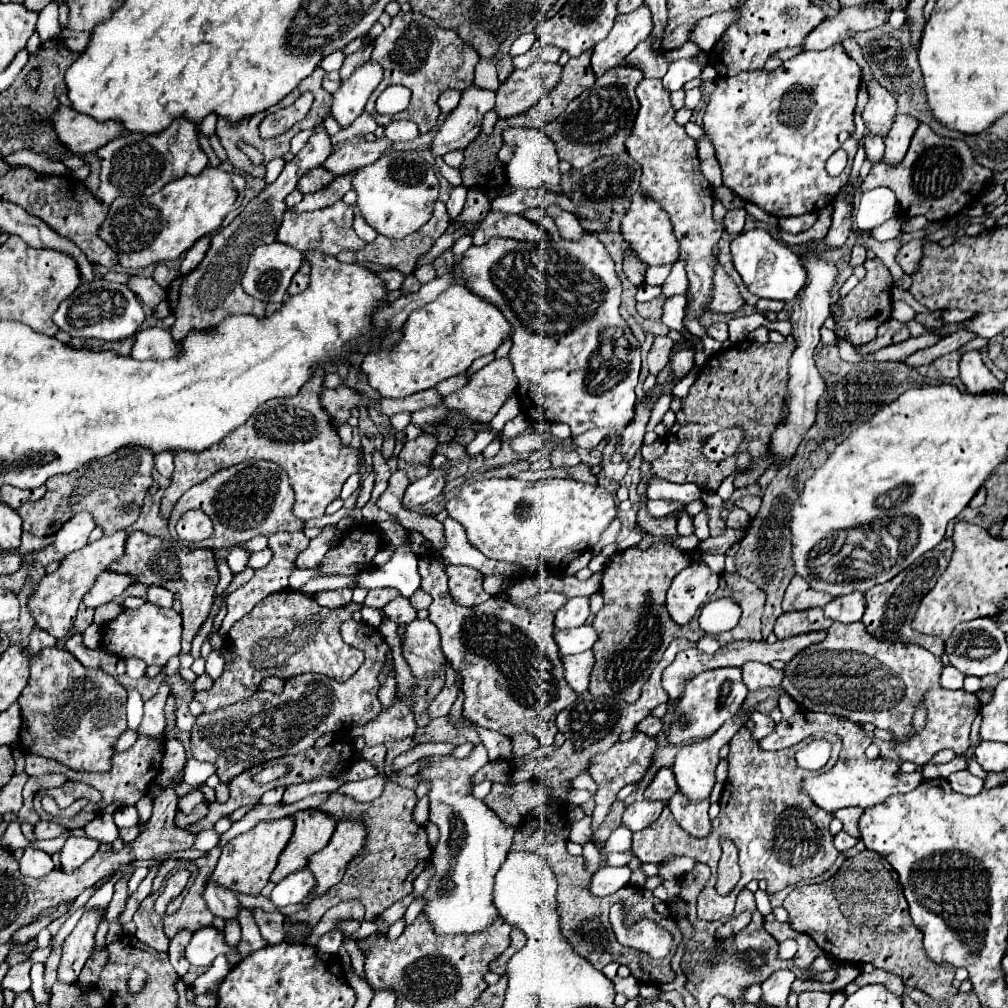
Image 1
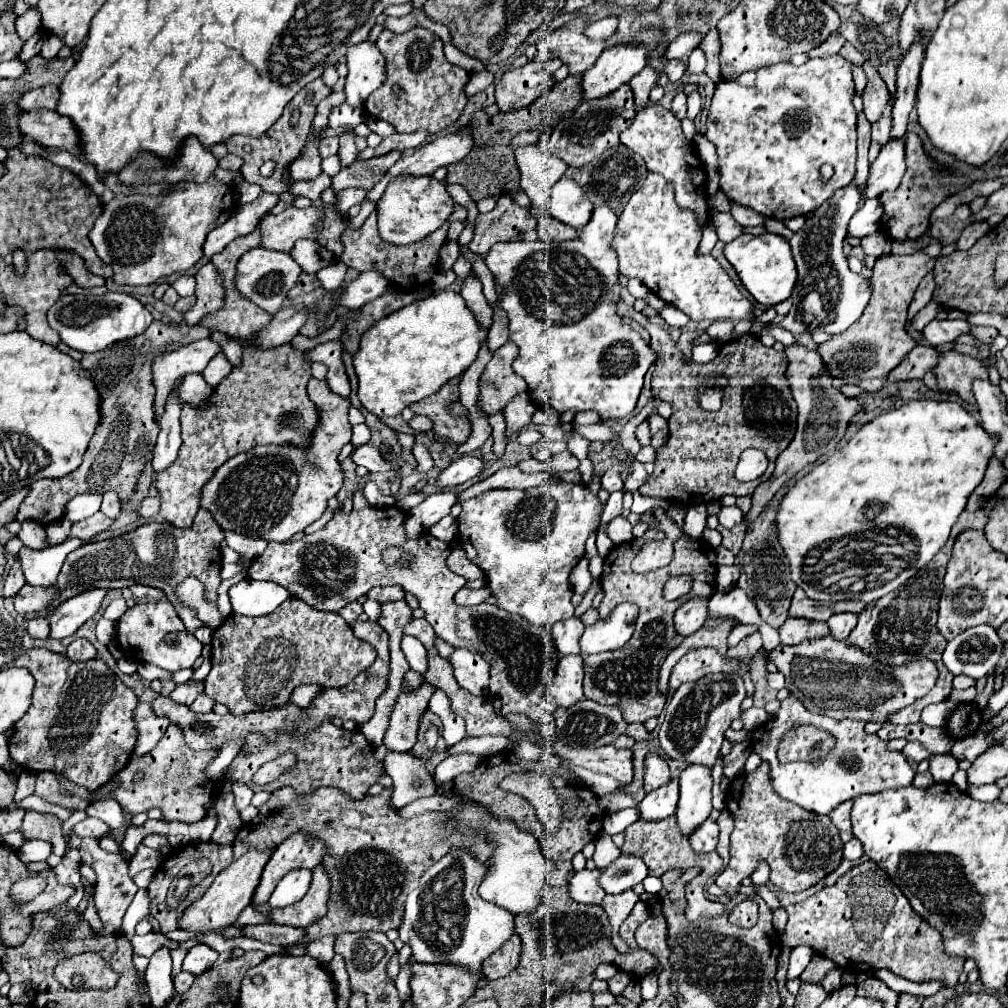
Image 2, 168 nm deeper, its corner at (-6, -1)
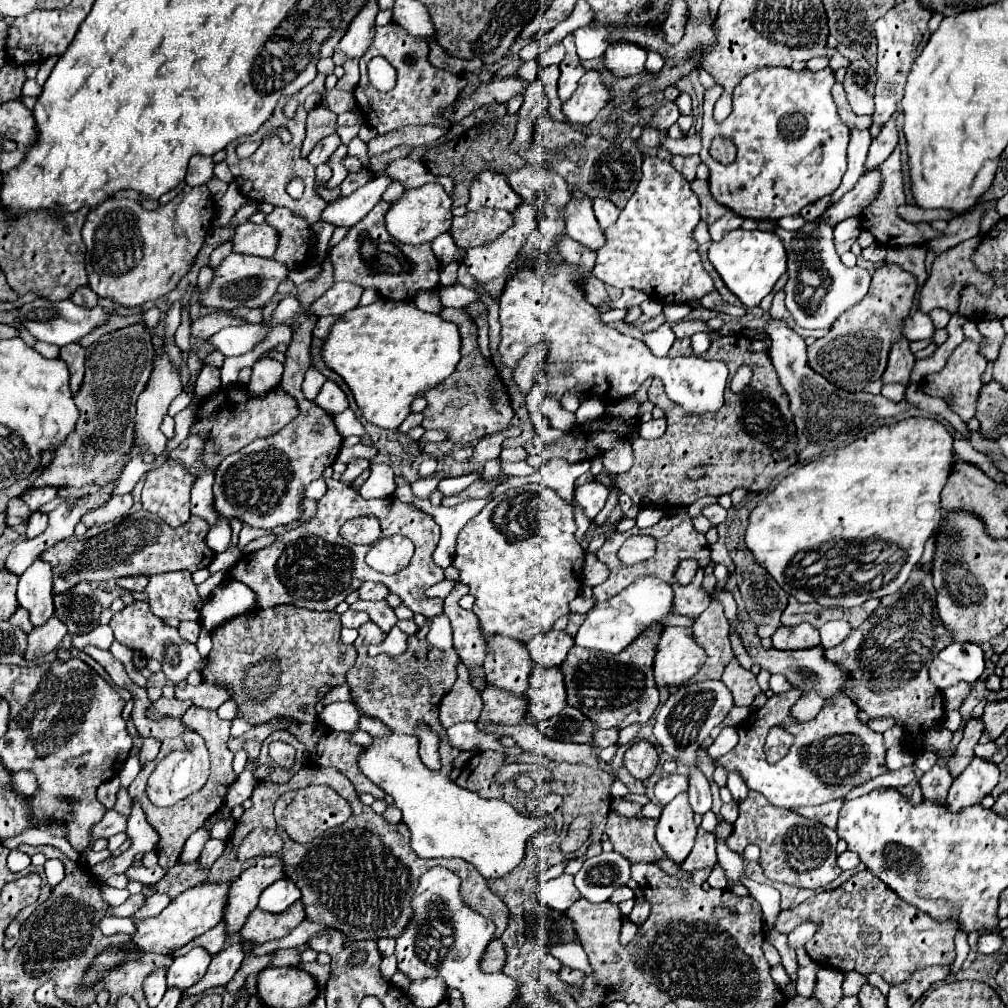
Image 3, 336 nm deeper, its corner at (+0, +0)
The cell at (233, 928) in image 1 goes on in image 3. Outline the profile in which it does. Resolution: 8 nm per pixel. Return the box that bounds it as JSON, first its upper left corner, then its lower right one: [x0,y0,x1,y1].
[183,943,243,997]

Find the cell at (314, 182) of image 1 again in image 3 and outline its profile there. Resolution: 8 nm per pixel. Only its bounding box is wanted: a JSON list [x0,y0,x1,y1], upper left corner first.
[301,105,337,157]

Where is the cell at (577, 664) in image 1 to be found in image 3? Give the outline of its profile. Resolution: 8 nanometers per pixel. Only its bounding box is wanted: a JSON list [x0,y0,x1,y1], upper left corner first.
[527,667,567,723]

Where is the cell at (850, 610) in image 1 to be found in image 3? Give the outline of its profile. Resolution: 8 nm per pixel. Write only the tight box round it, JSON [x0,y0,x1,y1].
[819,619,851,649]

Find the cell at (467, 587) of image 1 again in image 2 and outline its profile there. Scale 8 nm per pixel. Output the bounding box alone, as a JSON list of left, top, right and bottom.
[455,588,489,606]

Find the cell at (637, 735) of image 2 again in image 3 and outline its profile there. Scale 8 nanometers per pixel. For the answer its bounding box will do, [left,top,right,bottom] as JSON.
[593,729,619,747]

